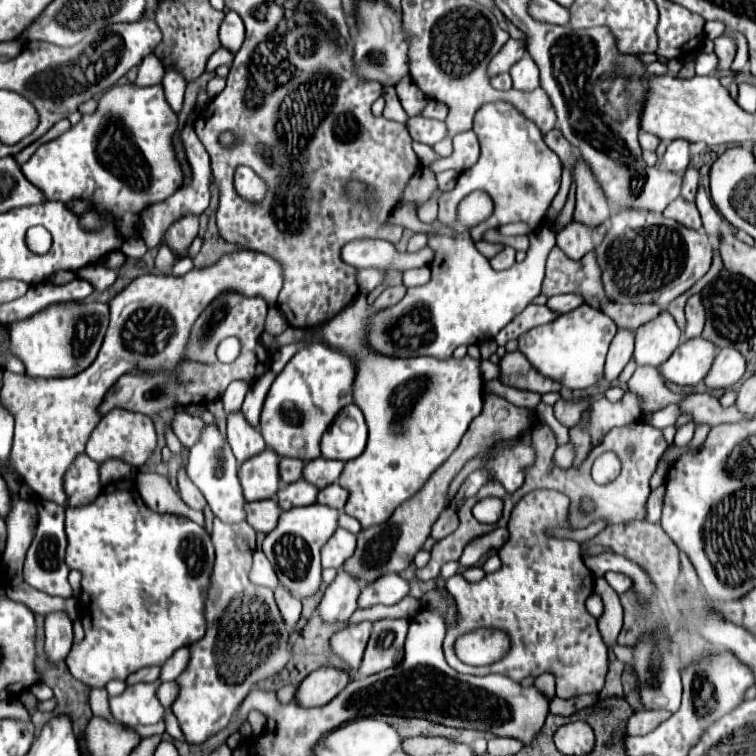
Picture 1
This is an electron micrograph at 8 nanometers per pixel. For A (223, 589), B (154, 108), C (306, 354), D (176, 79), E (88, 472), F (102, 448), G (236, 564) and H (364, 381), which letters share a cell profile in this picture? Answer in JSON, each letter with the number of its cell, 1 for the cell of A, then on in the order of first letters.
{"A":1,"B":2,"C":3,"D":4,"E":5,"F":6,"G":1,"H":7}

